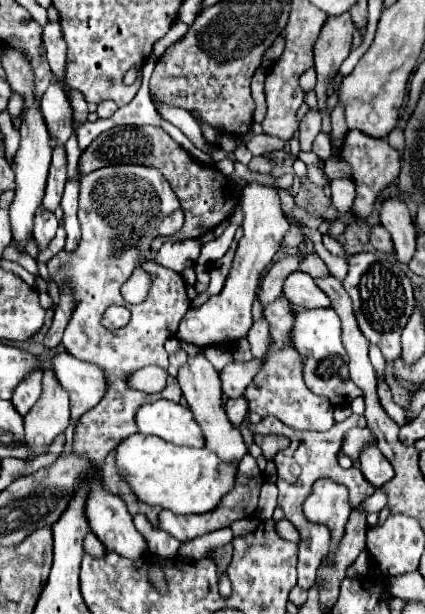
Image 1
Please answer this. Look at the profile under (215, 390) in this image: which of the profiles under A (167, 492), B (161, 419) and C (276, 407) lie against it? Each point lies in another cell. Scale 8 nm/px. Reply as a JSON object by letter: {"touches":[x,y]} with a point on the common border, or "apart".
{"A":{"touches":[219,457]},"B":{"touches":[197,423]},"C":"apart"}

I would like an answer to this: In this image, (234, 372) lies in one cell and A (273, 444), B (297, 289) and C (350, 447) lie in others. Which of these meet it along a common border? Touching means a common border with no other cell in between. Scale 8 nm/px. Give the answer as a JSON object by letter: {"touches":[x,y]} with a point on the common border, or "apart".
{"A":"apart","B":"apart","C":"apart"}

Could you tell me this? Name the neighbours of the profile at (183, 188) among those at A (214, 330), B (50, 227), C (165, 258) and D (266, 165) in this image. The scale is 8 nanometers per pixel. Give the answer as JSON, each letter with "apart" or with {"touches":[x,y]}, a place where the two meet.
{"A":{"touches":[240,196]},"B":"apart","C":{"touches":[174,241]},"D":"apart"}

